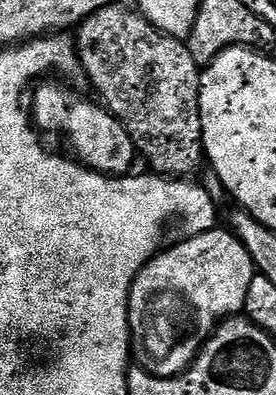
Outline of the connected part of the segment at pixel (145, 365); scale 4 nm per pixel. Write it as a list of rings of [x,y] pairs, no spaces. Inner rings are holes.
[[[218,226],[198,236],[180,241],[174,248],[166,247],[148,260],[141,273],[133,279],[129,291],[129,343],[136,367],[153,376],[180,376],[193,364],[205,341],[218,324],[236,316],[245,307],[247,286],[251,286],[255,269],[251,254],[239,237],[228,227]]]

